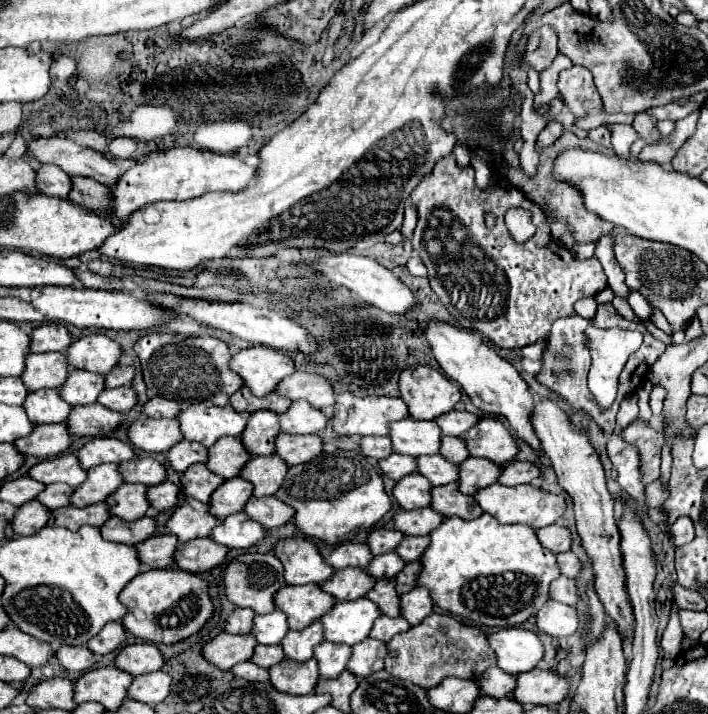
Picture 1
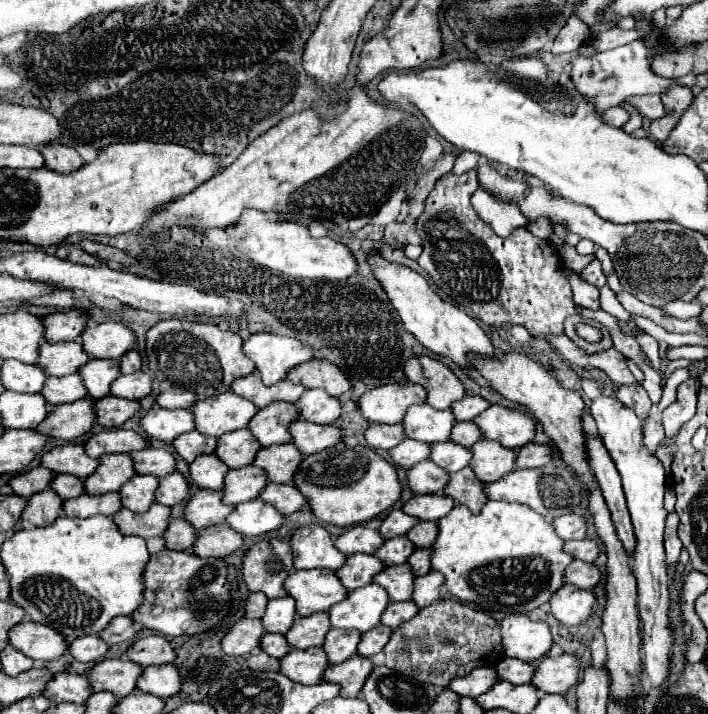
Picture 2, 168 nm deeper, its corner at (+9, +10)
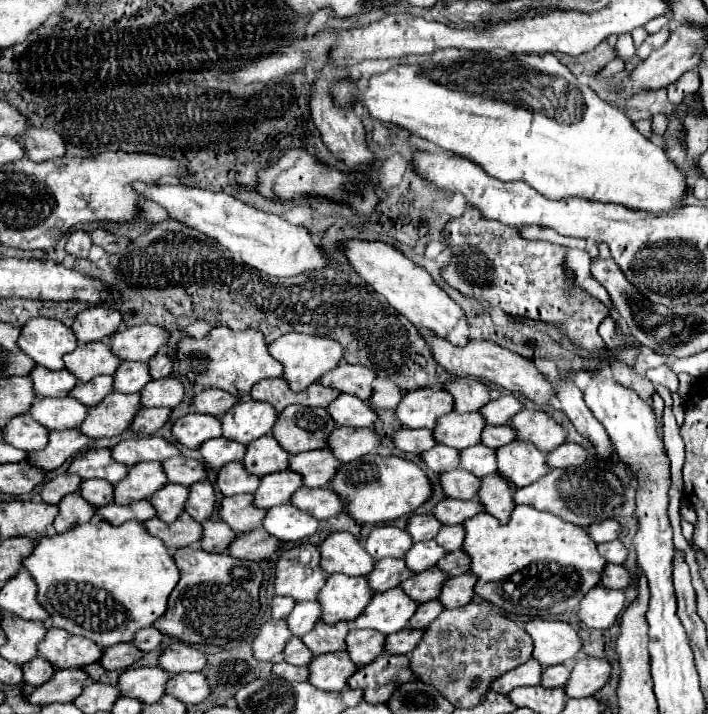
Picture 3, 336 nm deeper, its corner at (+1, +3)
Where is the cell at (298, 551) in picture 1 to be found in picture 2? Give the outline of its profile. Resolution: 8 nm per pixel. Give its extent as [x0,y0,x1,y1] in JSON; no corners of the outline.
[289,524,345,570]

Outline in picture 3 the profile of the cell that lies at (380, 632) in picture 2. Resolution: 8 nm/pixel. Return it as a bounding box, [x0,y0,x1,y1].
[385,627,423,653]

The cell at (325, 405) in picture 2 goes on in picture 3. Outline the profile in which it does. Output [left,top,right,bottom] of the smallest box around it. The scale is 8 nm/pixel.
[327,393,377,427]

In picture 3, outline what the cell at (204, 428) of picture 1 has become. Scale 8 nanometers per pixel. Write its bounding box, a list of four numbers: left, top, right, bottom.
[221,399,277,445]

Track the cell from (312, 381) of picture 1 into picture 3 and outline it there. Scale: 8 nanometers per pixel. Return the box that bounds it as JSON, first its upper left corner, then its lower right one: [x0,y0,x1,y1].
[319,363,377,401]

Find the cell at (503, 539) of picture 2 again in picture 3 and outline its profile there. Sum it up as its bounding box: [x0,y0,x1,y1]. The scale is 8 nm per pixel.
[463,505,607,619]

